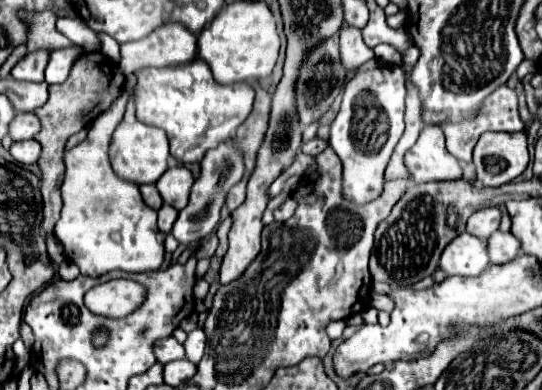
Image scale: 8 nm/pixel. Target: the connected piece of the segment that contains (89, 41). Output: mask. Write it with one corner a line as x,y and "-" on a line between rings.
59,18
55,22
55,28
67,36
73,44
81,46
83,50
87,52
99,52
101,50
101,42
99,42
99,36
87,28
79,18
77,20
67,20
67,18

